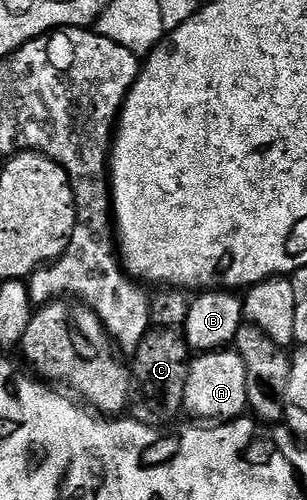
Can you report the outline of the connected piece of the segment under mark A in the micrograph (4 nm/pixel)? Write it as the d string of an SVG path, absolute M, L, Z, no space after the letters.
M223 349L199 354L191 358L189 369L182 402L187 416L195 415L198 421L233 421L247 414L248 373L237 351Z

